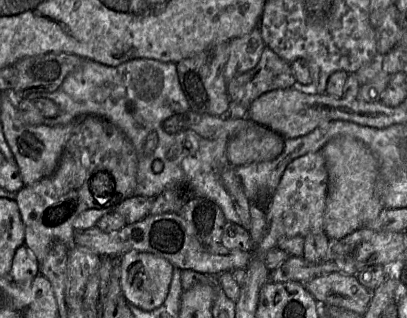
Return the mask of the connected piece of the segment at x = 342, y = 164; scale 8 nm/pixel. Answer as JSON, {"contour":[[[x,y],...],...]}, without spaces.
{"contour":[[[338,136],[321,150],[328,172],[324,232],[331,240],[338,240],[355,230],[365,228],[385,209],[376,194],[378,163],[369,148],[361,141]]]}

